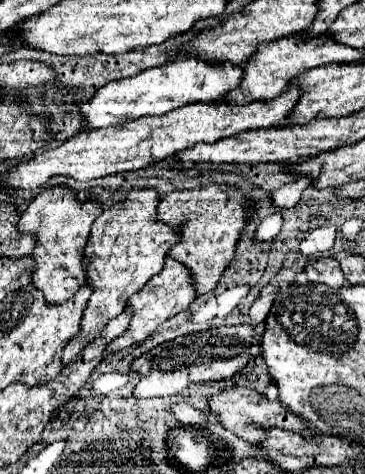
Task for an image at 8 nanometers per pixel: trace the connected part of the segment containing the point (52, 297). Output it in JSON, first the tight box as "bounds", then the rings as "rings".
{"bounds":[18,188,100,306],"rings":[[[48,188],[42,190],[24,210],[24,216],[18,220],[18,230],[22,234],[36,236],[36,248],[32,250],[34,270],[32,270],[32,286],[44,294],[44,300],[52,306],[60,306],[76,294],[76,290],[84,284],[84,262],[82,250],[86,246],[92,222],[100,216],[100,206],[96,202],[80,204],[76,196],[64,188]]]}

